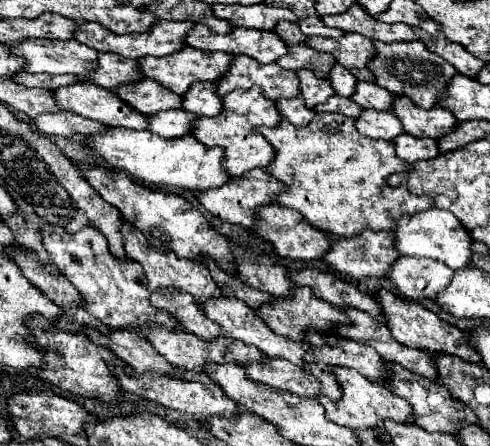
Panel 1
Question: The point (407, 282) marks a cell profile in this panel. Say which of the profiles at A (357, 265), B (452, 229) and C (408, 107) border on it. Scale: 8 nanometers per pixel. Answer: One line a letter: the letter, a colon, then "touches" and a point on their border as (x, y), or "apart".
A: touches (390, 267)
B: touches (428, 258)
C: apart

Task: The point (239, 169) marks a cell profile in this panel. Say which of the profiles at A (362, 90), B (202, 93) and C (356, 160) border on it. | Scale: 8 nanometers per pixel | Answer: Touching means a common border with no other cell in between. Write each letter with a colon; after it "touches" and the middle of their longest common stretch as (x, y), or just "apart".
A: apart
B: touches (216, 114)
C: touches (267, 139)

